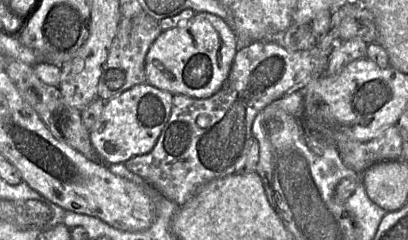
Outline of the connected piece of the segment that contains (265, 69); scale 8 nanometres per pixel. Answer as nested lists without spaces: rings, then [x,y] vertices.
[[[258,41],[240,48],[235,54],[229,75],[223,86],[208,98],[174,94],[171,114],[154,145],[145,154],[124,162],[126,168],[143,178],[178,207],[185,204],[208,181],[236,173],[243,166],[254,140],[252,124],[256,115],[273,101],[303,90],[311,81],[325,73],[334,48],[316,45],[306,51],[292,51],[279,41]]]

